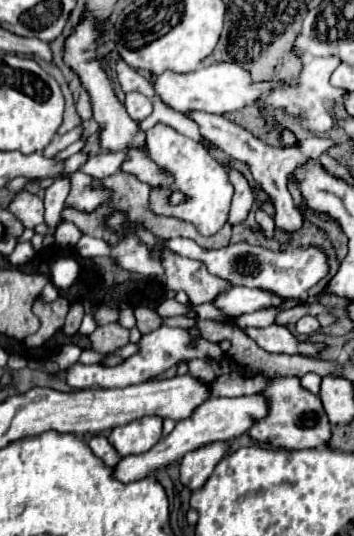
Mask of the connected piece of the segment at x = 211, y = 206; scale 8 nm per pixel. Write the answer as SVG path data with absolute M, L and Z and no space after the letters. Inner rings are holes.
M156 124L158 128L152 128L146 132L146 142L148 142L148 152L152 154L152 160L172 176L172 186L152 190L150 188L150 208L158 216L170 216L178 218L184 222L190 222L196 226L196 230L202 236L214 236L228 220L228 210L230 210L230 200L234 194L234 186L228 180L228 174L222 164L218 164L202 144L198 144L192 138L186 138L178 134L174 128ZM172 190L180 190L186 200L180 204L170 204L168 194Z

